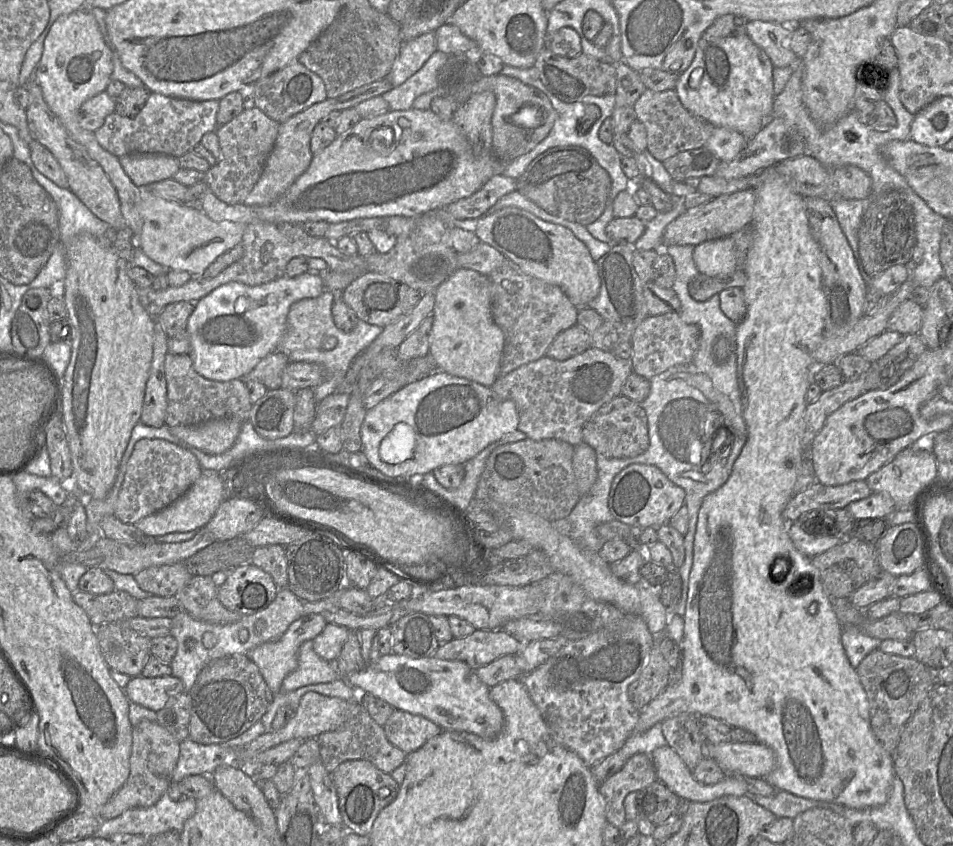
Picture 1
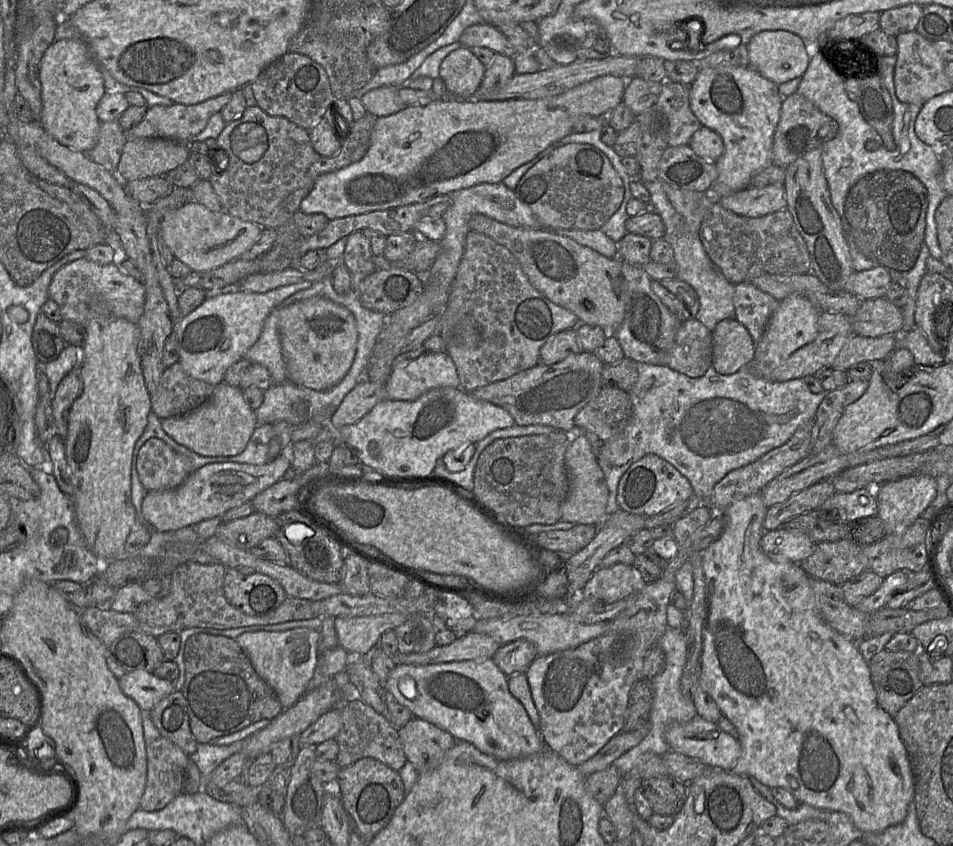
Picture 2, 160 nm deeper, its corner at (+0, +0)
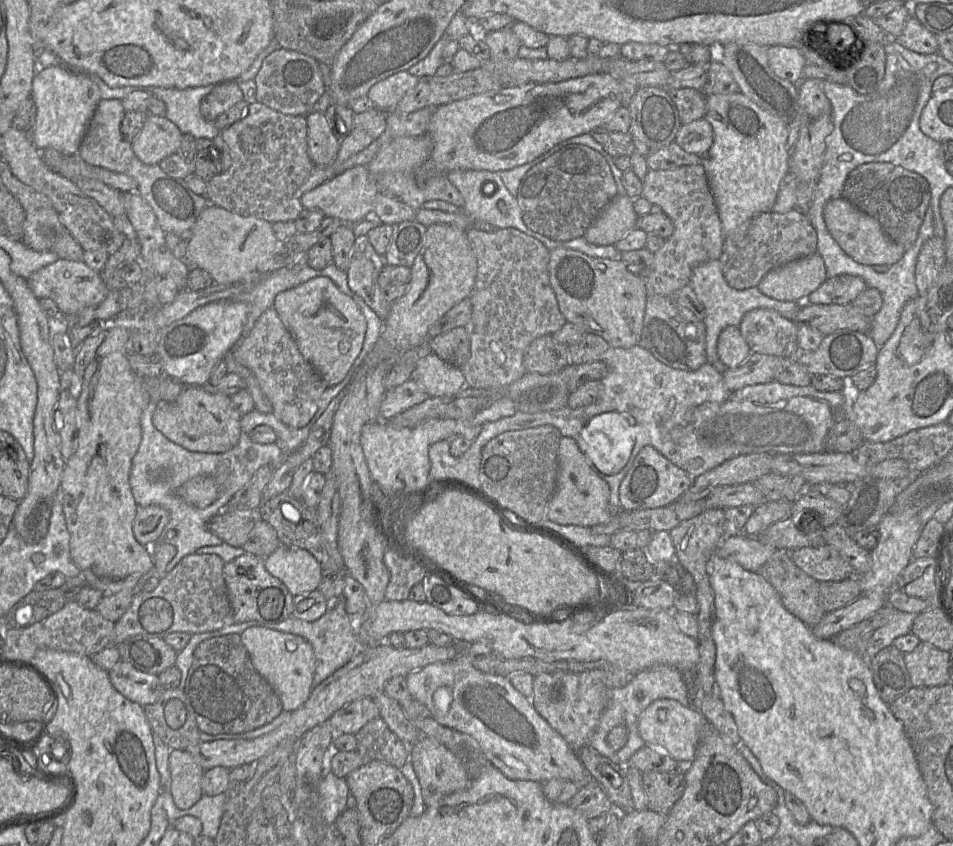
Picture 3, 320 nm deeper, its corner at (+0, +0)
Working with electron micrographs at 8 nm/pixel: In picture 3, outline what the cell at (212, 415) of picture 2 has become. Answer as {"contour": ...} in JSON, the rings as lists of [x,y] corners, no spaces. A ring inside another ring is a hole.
{"contour":[[[186,386],[172,402],[159,402],[152,417],[154,427],[166,438],[193,452],[223,453],[232,449],[238,442],[241,428],[241,415],[233,407],[229,396],[211,393],[202,386]]]}

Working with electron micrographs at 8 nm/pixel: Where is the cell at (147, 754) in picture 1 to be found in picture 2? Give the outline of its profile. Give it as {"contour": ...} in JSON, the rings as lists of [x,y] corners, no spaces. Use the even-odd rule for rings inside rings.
{"contour":[[[163,736],[145,744],[146,783],[139,809],[158,811],[182,793],[189,756]]]}

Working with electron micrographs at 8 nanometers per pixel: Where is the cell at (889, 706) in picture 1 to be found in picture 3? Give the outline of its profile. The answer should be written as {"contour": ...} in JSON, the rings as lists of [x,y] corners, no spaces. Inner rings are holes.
{"contour":[[[893,645],[883,648],[870,660],[870,669],[879,696],[887,704],[913,687],[904,653]]]}

